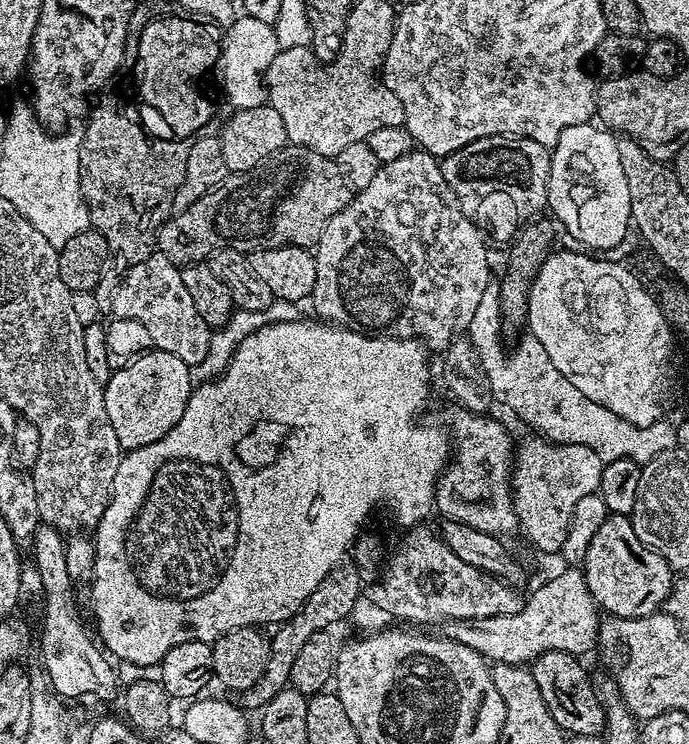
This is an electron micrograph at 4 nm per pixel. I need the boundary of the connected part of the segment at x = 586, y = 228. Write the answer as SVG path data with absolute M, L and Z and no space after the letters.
M570 126L570 130L562 130L562 138L555 148L551 149L552 165L548 183L548 208L550 212L553 212L551 215L558 221L559 227L561 229L564 227L580 243L577 245L588 250L616 248L623 242L628 228L630 232L632 224L629 187L618 154L617 137L603 127L592 127Z

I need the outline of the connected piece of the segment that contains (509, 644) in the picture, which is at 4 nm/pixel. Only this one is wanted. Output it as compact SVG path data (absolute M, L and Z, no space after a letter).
M568 566L563 570L565 572L558 573L553 580L538 585L532 597L529 600L527 597L521 603L518 614L478 616L474 620L452 618L443 625L443 635L449 640L470 646L470 650L492 664L528 666L550 650L583 657L583 652L596 648L596 635L600 632L602 616L586 586L583 571L576 566Z

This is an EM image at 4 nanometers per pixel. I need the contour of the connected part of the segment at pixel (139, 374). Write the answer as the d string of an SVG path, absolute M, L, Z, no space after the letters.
M149 350L131 360L123 368L115 369L107 384L103 385L106 414L110 418L110 426L114 426L114 434L118 434L121 449L131 450L150 446L150 442L158 442L182 418L182 410L186 410L186 402L192 396L192 369L182 358L174 358L174 354L166 354L159 350Z

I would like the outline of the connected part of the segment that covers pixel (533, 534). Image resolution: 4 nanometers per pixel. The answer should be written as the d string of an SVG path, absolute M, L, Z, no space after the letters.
M532 438L536 440L519 441L518 447L514 452L514 463L512 466L512 501L514 502L514 510L516 511L516 522L519 531L524 531L524 536L537 548L540 552L559 553L562 542L566 542L566 530L570 526L570 518L574 514L574 506L578 506L578 502L582 502L582 498L586 498L586 494L597 491L599 479L602 478L602 472L605 461L600 459L598 453L582 446L581 444L553 444L551 441L543 438Z

